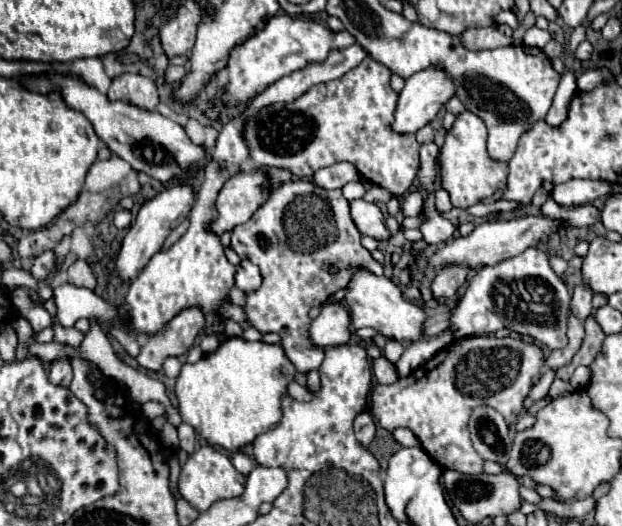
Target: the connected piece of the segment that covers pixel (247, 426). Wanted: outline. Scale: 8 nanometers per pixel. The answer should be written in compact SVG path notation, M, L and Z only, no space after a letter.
M240 337L226 339L198 363L186 363L182 367L176 381L182 423L194 427L210 445L238 451L280 421L280 401L286 395L288 383L294 381L294 373L296 369L280 345L252 343Z

